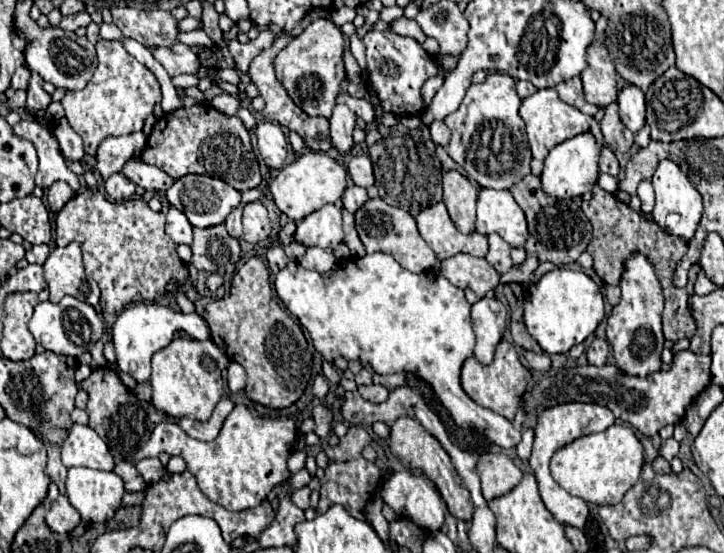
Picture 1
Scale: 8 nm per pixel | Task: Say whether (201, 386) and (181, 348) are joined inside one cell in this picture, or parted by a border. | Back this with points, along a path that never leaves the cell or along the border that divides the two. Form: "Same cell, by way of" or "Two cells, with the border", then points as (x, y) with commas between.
Same cell, by way of (202, 382), (192, 366)

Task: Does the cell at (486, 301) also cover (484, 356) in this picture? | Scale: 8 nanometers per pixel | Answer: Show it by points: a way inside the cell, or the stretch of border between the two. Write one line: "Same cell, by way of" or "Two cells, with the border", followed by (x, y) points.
Same cell, by way of (486, 310)

